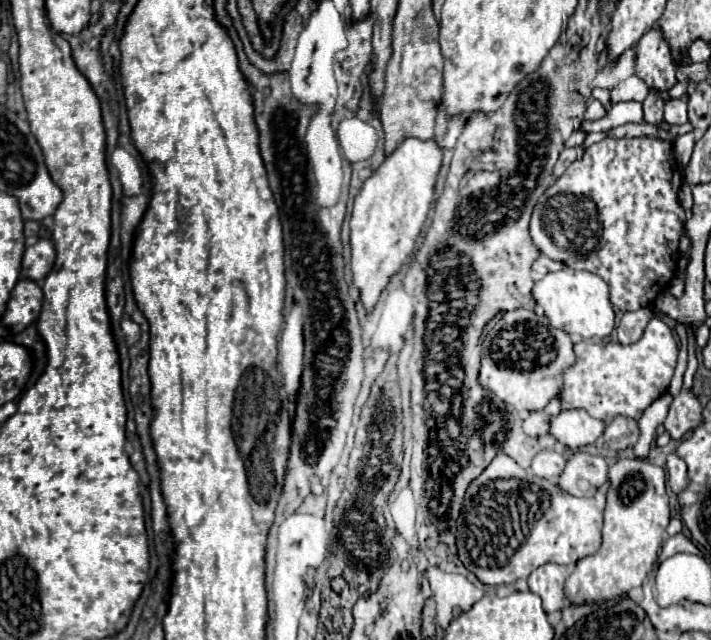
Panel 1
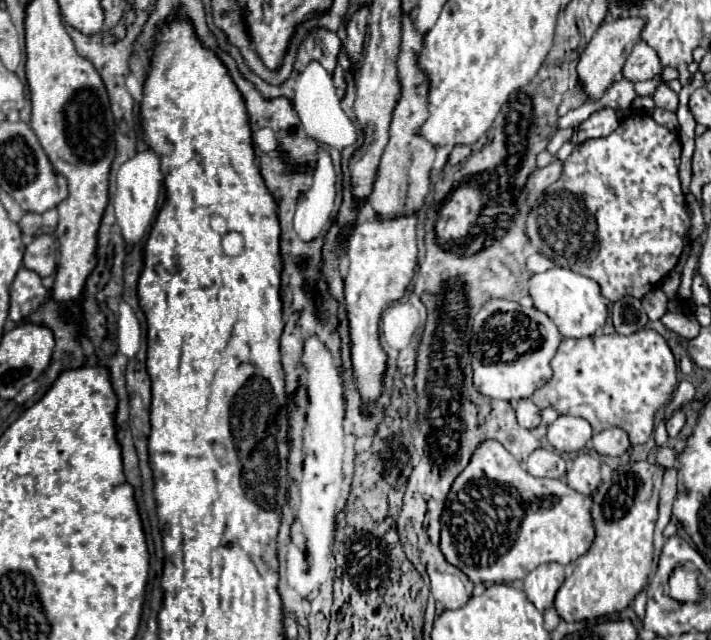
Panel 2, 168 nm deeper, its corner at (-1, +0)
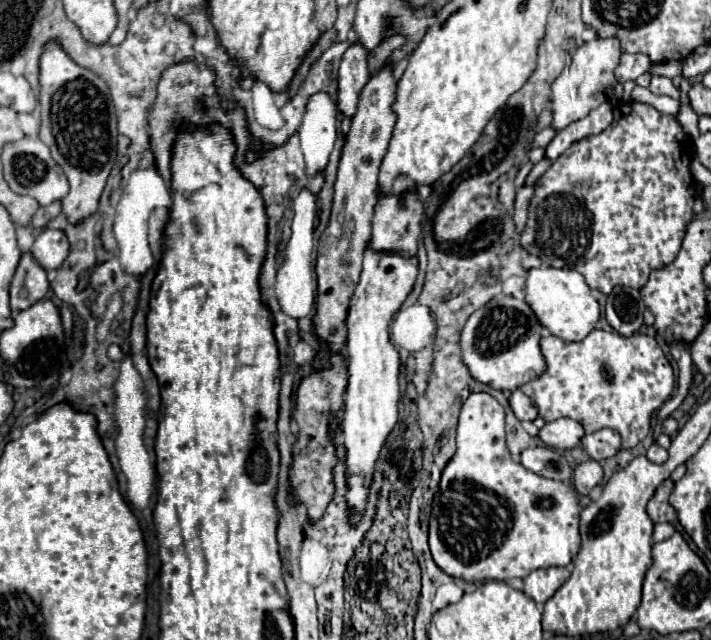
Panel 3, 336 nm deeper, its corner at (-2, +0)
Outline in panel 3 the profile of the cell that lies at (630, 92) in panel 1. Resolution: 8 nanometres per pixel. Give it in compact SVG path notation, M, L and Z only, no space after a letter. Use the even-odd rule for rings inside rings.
M548 126L548 128L544 128L544 130L540 130L540 132L536 134L532 146L548 146L554 136L556 136L556 130L554 130L552 126Z

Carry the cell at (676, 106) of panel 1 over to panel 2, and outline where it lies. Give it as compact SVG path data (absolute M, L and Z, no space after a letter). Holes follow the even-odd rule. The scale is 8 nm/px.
M661 82L661 84L657 86L657 90L655 90L655 94L653 94L653 100L655 100L655 104L657 104L659 108L671 110L671 112L675 112L675 110L677 110L677 104L679 104L677 94L675 94L665 82Z

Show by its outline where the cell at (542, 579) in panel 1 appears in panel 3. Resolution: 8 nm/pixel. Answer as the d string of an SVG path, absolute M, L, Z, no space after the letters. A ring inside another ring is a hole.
M540 568L524 578L524 594L536 604L544 604L554 596L554 592L568 580L570 572L566 568Z

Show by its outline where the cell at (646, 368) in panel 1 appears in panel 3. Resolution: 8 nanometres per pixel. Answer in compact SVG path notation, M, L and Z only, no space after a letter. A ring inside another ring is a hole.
M592 330L584 340L580 342L564 342L562 338L556 336L546 336L540 342L542 352L546 356L548 368L546 372L538 378L528 382L528 386L522 386L524 394L528 394L538 410L540 418L546 422L556 420L556 418L572 418L584 426L584 430L596 432L602 428L612 428L620 432L624 448L634 448L638 446L650 432L650 420L654 412L670 398L674 390L674 372L672 366L658 346L656 338L646 336L646 334L634 334L630 338L620 336L618 332L604 332L604 330Z

